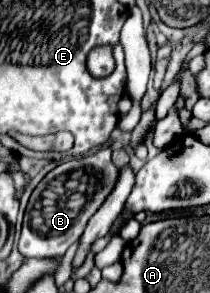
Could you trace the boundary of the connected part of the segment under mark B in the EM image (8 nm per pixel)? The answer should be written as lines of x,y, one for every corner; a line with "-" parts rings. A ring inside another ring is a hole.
102,148
92,156
80,156
58,164
34,188
22,224
18,250
24,258
60,258
82,236
92,214
102,206
120,176
120,168
112,162
112,150
-
70,192
74,198
70,200

